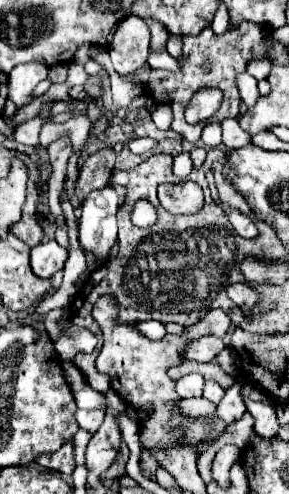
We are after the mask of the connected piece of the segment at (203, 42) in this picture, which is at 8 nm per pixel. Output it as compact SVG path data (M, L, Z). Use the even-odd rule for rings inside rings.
M240 22L240 26L230 26L222 36L216 36L212 32L212 26L206 26L200 36L184 36L182 42L184 42L182 44L182 54L178 58L180 70L178 72L152 70L150 78L144 82L144 96L150 96L158 104L168 104L174 112L172 130L178 132L182 138L186 138L190 142L196 142L196 140L200 140L202 128L208 122L222 122L224 118L236 118L238 116L240 94L238 94L238 88L236 88L236 82L234 82L234 76L244 72L248 60L258 58L272 44L270 44L268 34L264 32L264 28L260 28L258 24L252 24L252 22ZM206 86L208 88L220 88L224 92L222 106L212 118L202 120L196 126L190 126L184 120L184 108L190 102L192 94L200 88L206 88Z

